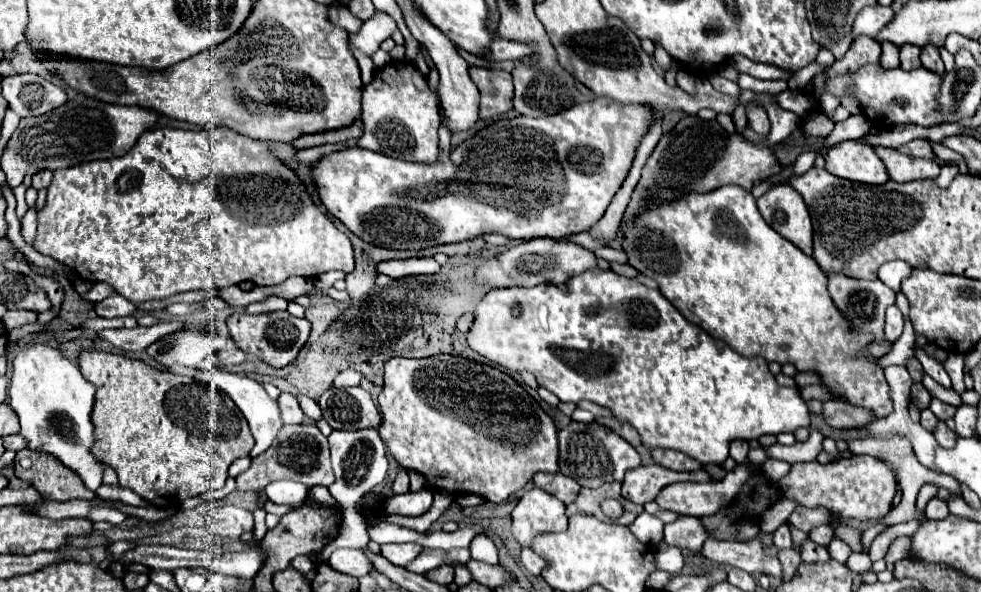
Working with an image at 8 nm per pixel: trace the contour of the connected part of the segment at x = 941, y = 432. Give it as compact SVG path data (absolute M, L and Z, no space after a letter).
M939 421L939 425L937 425L937 429L933 431L933 435L935 435L935 439L939 441L939 445L945 447L945 449L951 449L951 447L955 445L955 441L959 439L957 433L951 431L943 421Z

